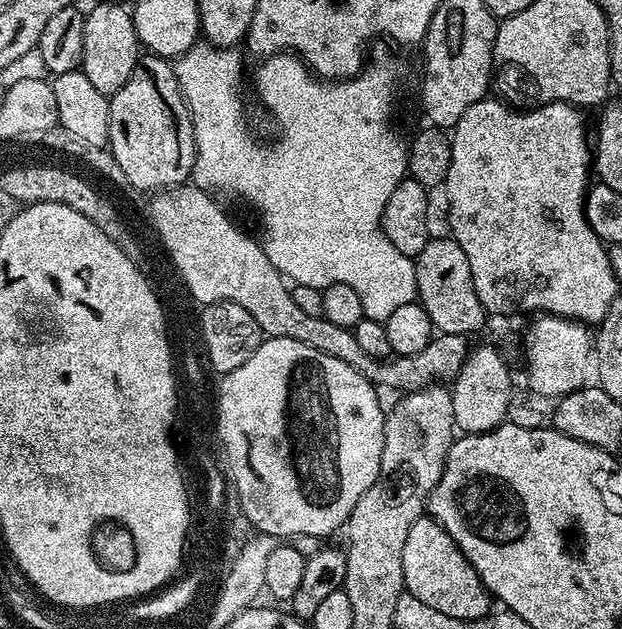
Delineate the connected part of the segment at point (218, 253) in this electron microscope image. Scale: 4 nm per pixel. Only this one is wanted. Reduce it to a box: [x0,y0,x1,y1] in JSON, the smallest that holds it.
[151,184,469,392]

